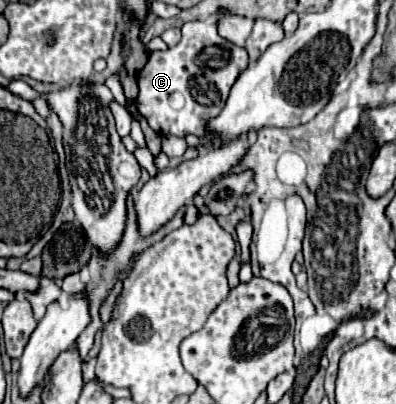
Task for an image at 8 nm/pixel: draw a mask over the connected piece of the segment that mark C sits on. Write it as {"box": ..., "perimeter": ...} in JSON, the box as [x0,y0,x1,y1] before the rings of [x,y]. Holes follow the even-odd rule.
{"box":[136,22,248,136],"perimeter":[[[186,22],[182,26],[182,40],[168,48],[166,52],[152,52],[148,58],[148,64],[140,70],[138,74],[138,86],[140,94],[136,98],[136,106],[140,114],[148,120],[150,128],[162,136],[218,136],[216,132],[208,130],[208,120],[216,118],[220,110],[224,108],[224,102],[228,98],[228,92],[236,78],[240,76],[242,70],[248,66],[248,52],[242,46],[236,46],[228,40],[224,40],[218,34],[218,24],[214,22]],[[192,76],[206,76],[210,84],[214,84],[218,98],[214,104],[220,102],[222,96],[222,106],[202,106],[198,104],[192,94],[188,92],[190,88],[190,78]]]}

